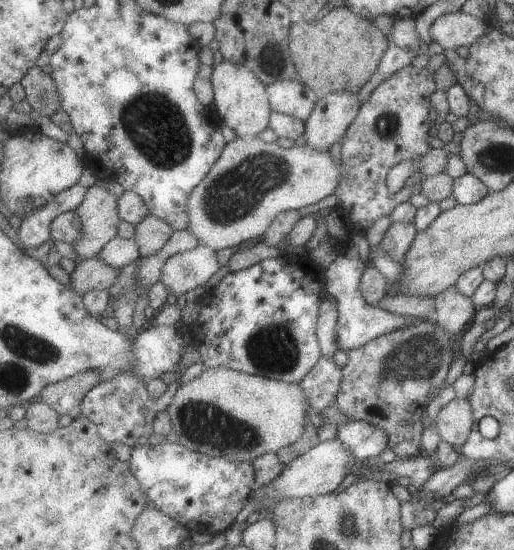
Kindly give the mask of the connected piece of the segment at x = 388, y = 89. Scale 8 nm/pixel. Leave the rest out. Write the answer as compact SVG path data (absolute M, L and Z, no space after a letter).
M404 66L379 83L358 108L358 114L348 125L341 144L340 181L333 192L338 198L340 216L348 223L364 231L370 228L378 218L390 214L390 211L414 194L420 194L422 174L414 172L404 181L404 186L390 192L386 186L386 177L390 168L403 160L416 162L431 149L427 142L431 127L428 122L430 94L436 90L432 71L425 67Z

